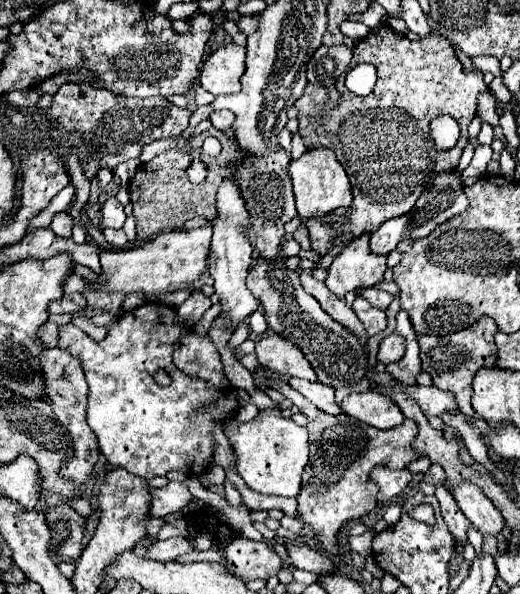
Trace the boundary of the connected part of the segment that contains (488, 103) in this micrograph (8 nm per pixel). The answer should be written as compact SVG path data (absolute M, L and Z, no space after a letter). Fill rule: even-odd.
M482 93L482 95L478 97L478 117L480 117L482 121L490 121L492 125L498 123L498 115L496 115L494 119L486 119L488 111L492 111L494 107L496 107L496 101L494 101L494 97L492 97L490 93ZM482 115L484 115L484 117L482 117Z

